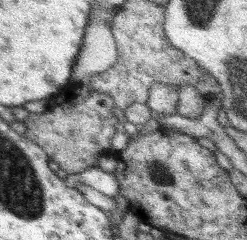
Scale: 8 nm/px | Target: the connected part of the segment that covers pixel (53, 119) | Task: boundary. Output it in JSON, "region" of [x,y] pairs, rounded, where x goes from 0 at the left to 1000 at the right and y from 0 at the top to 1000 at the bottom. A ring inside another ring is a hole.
{"region":[[[356,333],[308,342],[255,371],[235,400],[219,400],[211,450],[174,471],[121,471],[101,492],[97,563],[162,608],[198,667],[231,675],[239,700],[279,725],[316,725],[381,696],[405,650],[457,638],[453,571],[490,517],[453,463],[466,442],[462,413],[437,392],[381,383]],[[267,388],[275,388],[271,413]]]}

